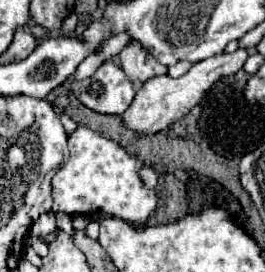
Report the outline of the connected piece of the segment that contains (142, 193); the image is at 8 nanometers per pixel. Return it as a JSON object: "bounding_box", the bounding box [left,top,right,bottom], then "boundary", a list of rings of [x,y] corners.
{"bounding_box":[53,128,157,226],"boundary":[[[79,128],[69,136],[69,150],[69,162],[53,176],[53,212],[65,212],[69,216],[105,212],[137,226],[147,222],[157,206],[157,194],[155,190],[147,190],[139,180],[137,172],[143,164],[137,158],[89,128]]]}

